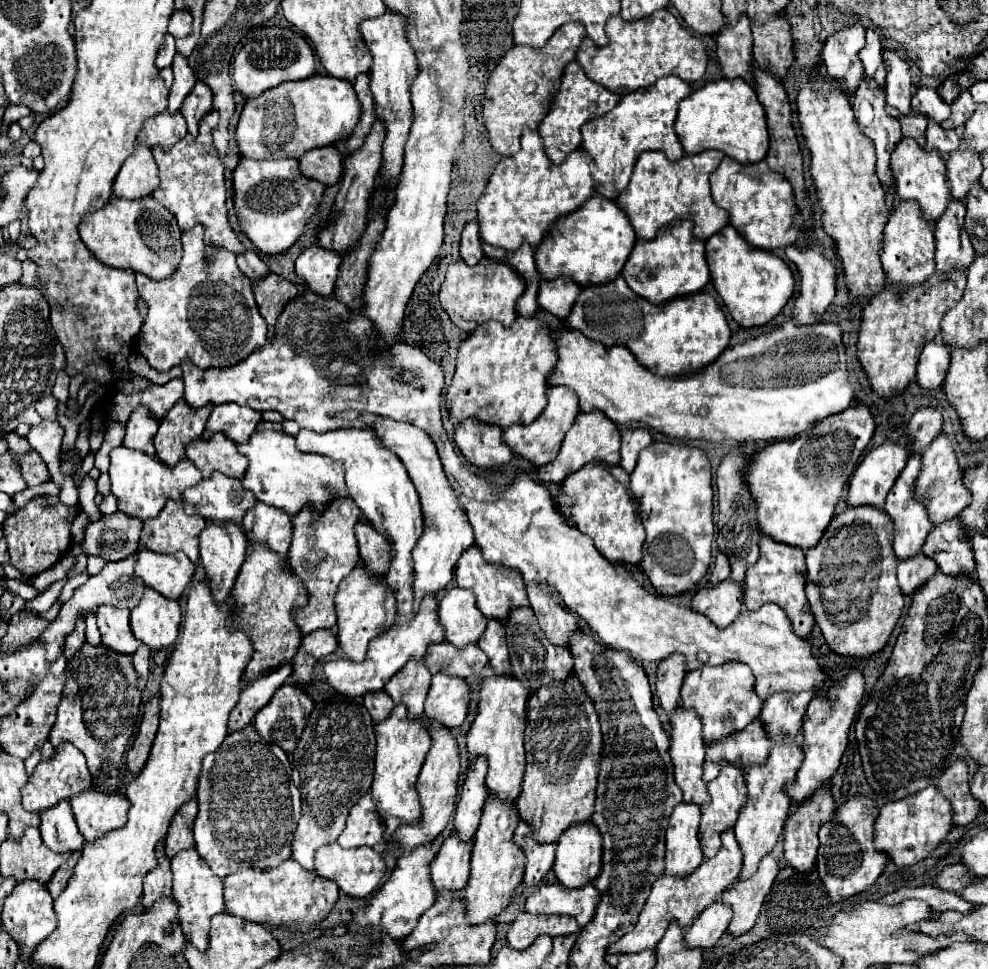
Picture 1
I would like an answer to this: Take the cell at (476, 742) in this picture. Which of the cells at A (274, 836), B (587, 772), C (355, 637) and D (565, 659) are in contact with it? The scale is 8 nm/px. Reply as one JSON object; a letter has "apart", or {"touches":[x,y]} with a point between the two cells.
{"A":"apart","B":{"touches":[523,746]},"C":"apart","D":{"touches":[521,681]}}

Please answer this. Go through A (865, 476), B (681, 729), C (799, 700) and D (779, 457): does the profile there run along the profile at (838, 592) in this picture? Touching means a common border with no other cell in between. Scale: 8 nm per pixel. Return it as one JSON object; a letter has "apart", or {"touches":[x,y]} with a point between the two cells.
{"A":{"touches":[867,504]},"B":"apart","C":"apart","D":{"touches":[821,536]}}

